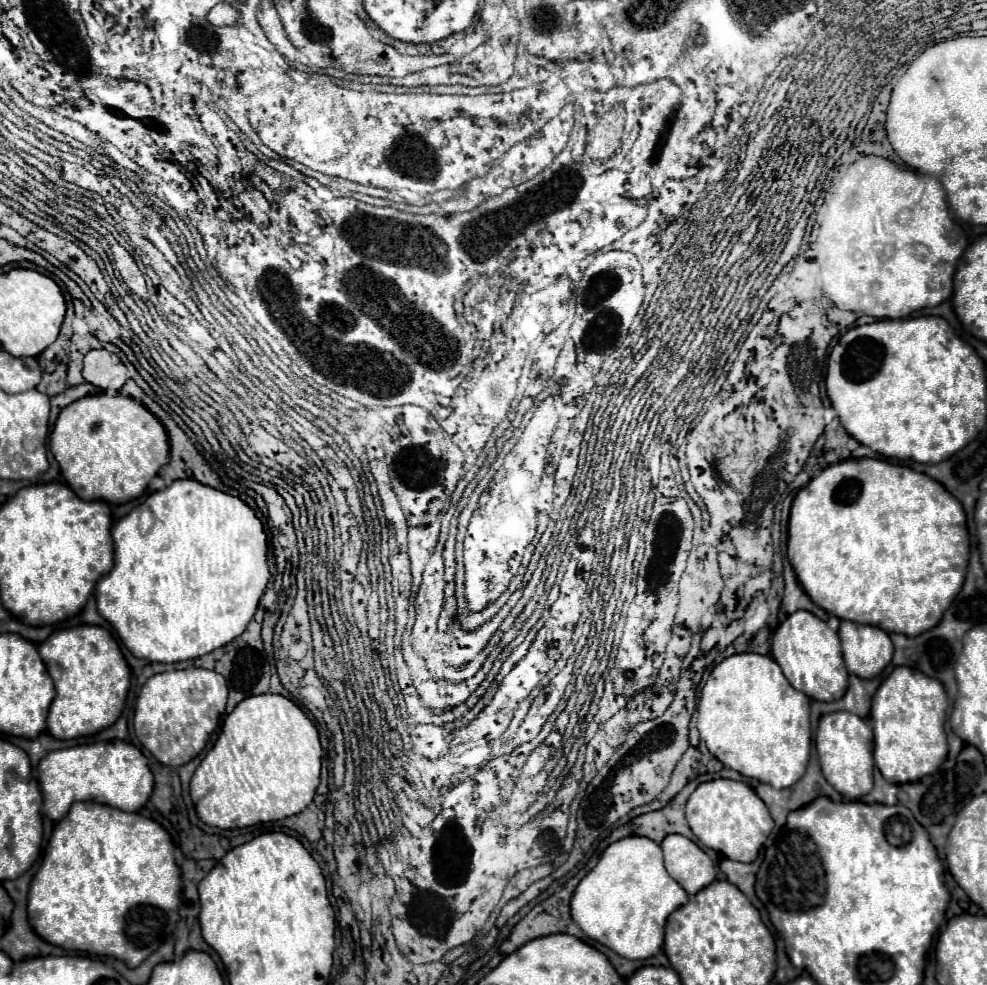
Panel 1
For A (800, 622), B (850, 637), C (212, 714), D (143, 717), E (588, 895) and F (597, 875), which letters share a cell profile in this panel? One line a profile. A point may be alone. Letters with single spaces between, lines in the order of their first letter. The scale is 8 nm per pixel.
A
B
C D
E F

